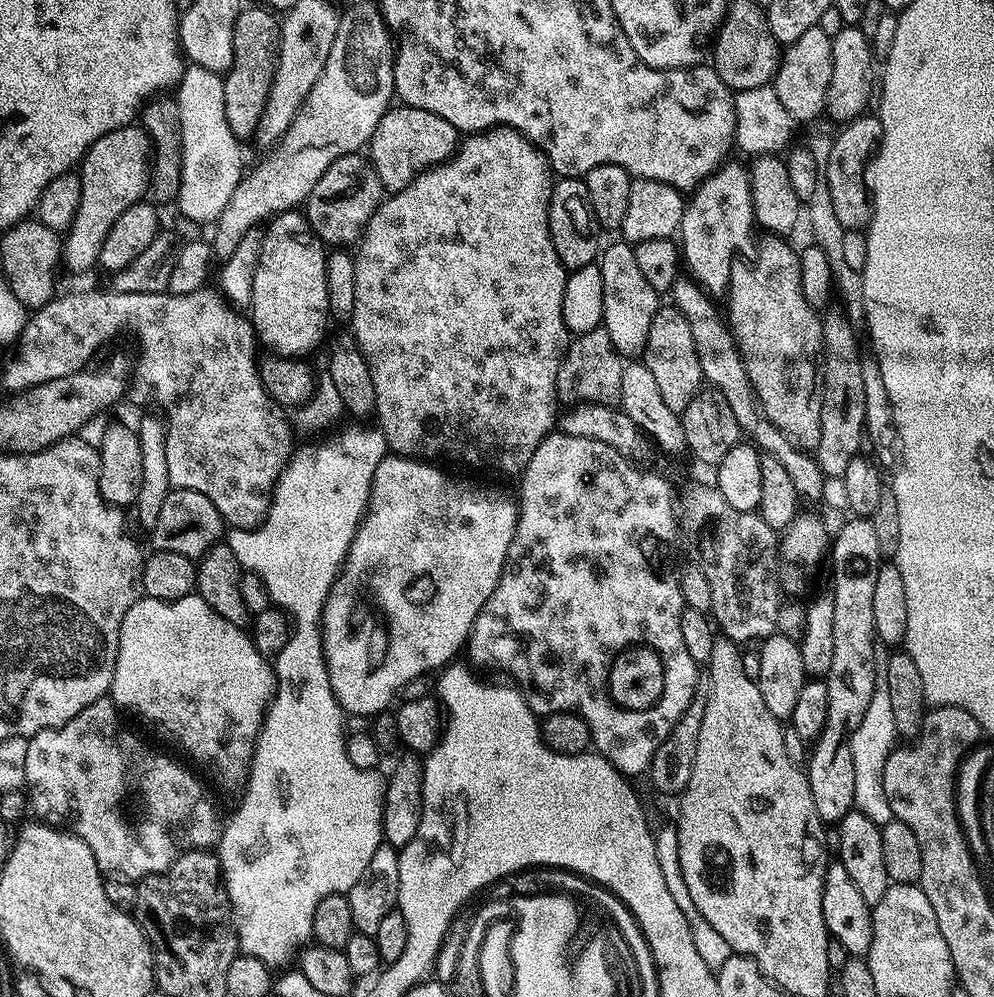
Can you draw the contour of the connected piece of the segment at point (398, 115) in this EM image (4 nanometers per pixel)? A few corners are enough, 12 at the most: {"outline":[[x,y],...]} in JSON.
{"outline":[[389,107],[366,145],[389,193],[444,163],[456,128]]}

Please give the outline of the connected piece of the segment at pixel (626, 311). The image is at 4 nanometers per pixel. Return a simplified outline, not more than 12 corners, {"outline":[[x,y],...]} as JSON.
{"outline":[[603,245],[602,327],[621,358],[643,357],[662,300],[633,245]]}

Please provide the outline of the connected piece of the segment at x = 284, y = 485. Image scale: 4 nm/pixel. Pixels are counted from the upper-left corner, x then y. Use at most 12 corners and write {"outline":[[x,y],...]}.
{"outline":[[384,436],[293,451],[226,542],[294,618],[218,841],[243,955],[288,964],[383,843],[324,599]]}

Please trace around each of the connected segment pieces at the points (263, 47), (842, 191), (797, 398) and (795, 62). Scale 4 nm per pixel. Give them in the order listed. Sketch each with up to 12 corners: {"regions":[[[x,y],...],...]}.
{"regions":[[[241,7],[224,117],[255,137],[276,73],[277,17]],[[879,115],[833,135],[822,171],[845,230],[867,229],[864,169],[884,135]],[[772,234],[733,267],[726,323],[766,418],[819,440],[821,317]],[[819,26],[783,49],[774,77],[797,122],[824,112],[832,37]]]}

